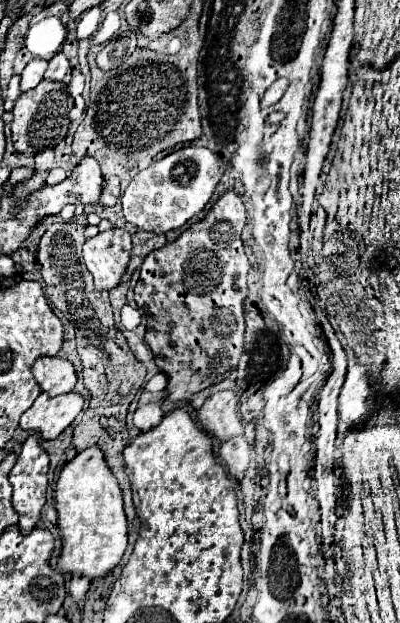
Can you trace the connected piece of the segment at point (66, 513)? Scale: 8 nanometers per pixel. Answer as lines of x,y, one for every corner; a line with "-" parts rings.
87,448
63,466
55,486
55,508
59,516
57,526
63,536
57,570
67,574
77,572
89,580
111,572
127,546
127,518
119,484
107,468
101,448

